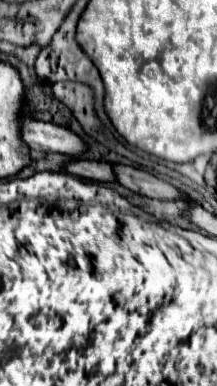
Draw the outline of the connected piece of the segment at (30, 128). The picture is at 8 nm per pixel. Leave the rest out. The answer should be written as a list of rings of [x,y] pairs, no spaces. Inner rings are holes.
[[[26,120],[20,124],[20,136],[32,152],[40,152],[40,154],[60,152],[74,156],[84,150],[84,142],[72,130],[64,126],[56,126],[52,122]]]

